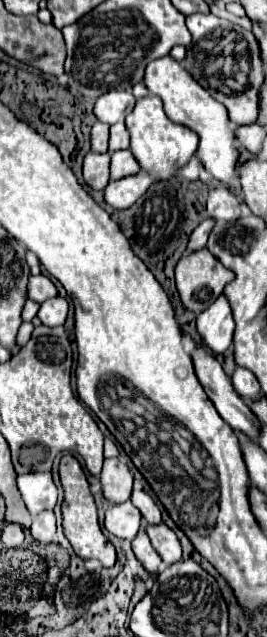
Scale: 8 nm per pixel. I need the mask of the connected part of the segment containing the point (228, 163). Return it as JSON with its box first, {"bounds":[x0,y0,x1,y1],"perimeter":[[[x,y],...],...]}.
{"bounds":[144,54,240,188],"perimeter":[[[170,54],[158,60],[152,60],[146,66],[144,72],[144,86],[162,100],[164,112],[166,116],[176,122],[182,124],[190,130],[194,130],[200,138],[198,144],[198,158],[204,164],[204,168],[220,182],[228,184],[234,182],[234,188],[240,188],[238,184],[238,150],[234,146],[234,128],[228,122],[228,112],[224,110],[224,106],[214,100],[182,66],[180,62],[176,62]]]}

